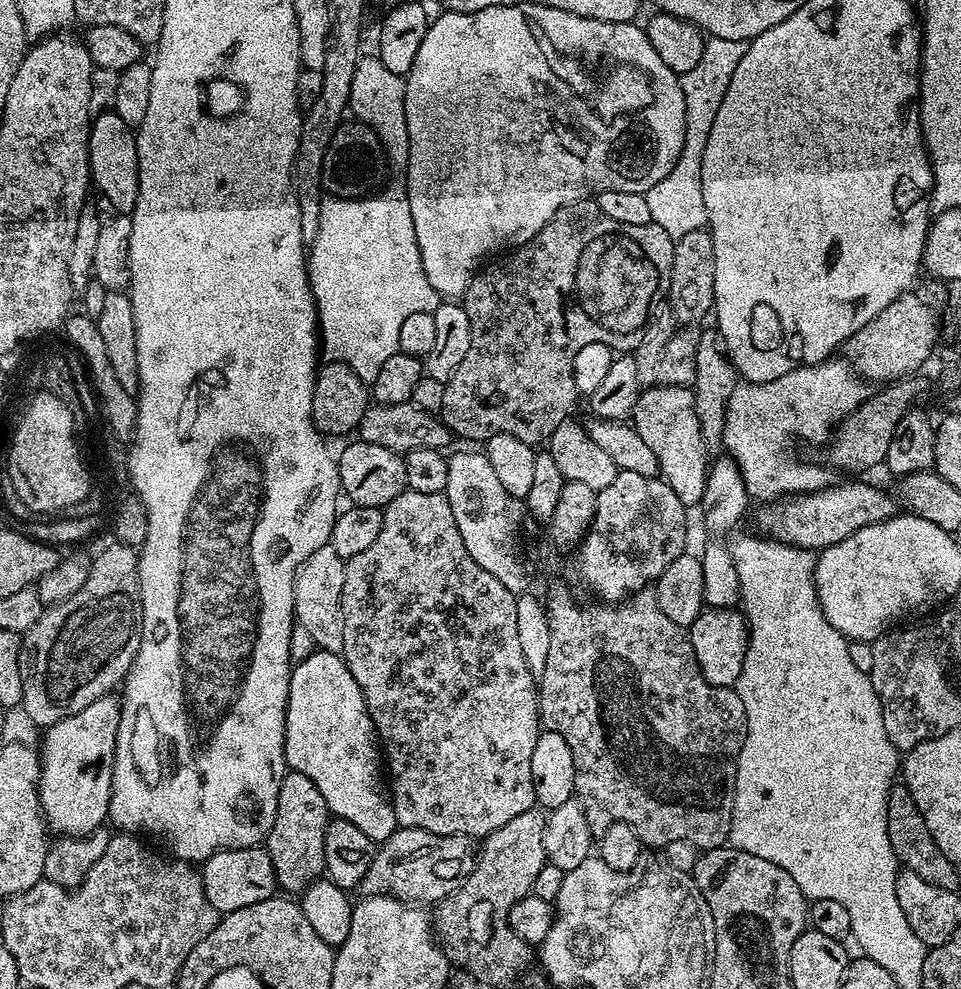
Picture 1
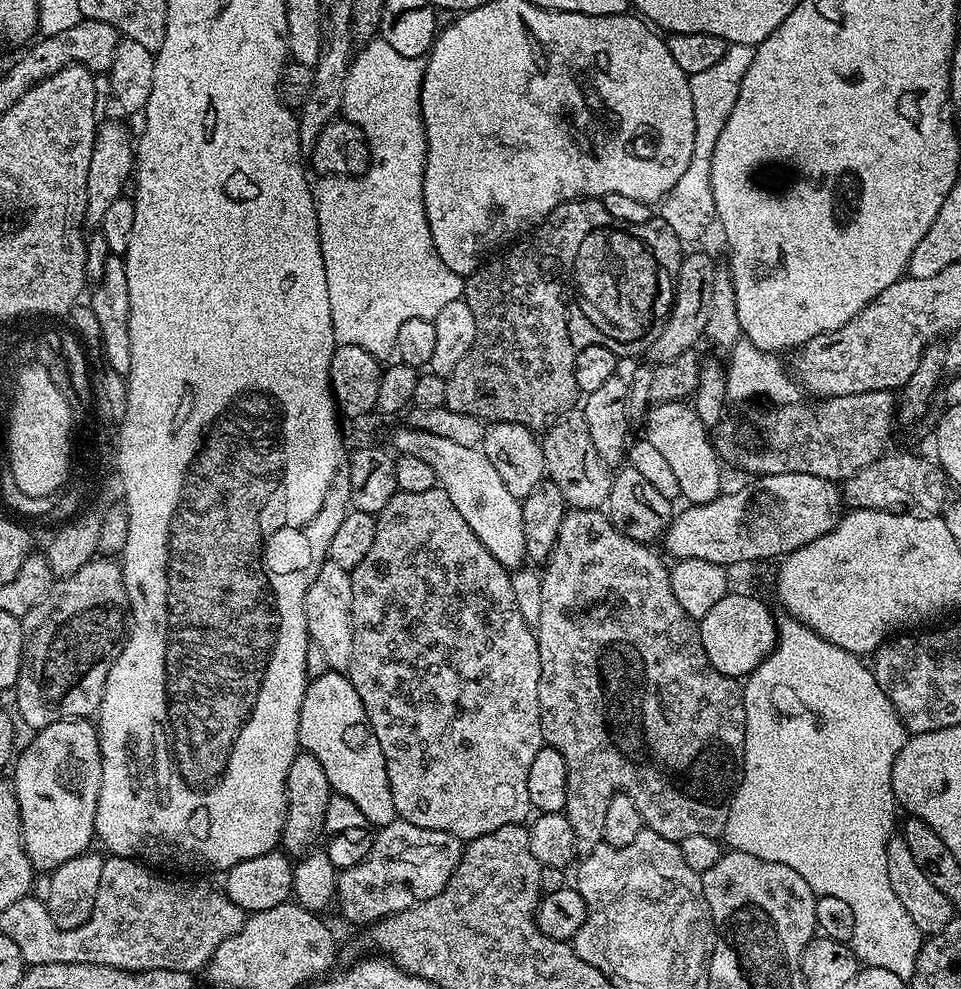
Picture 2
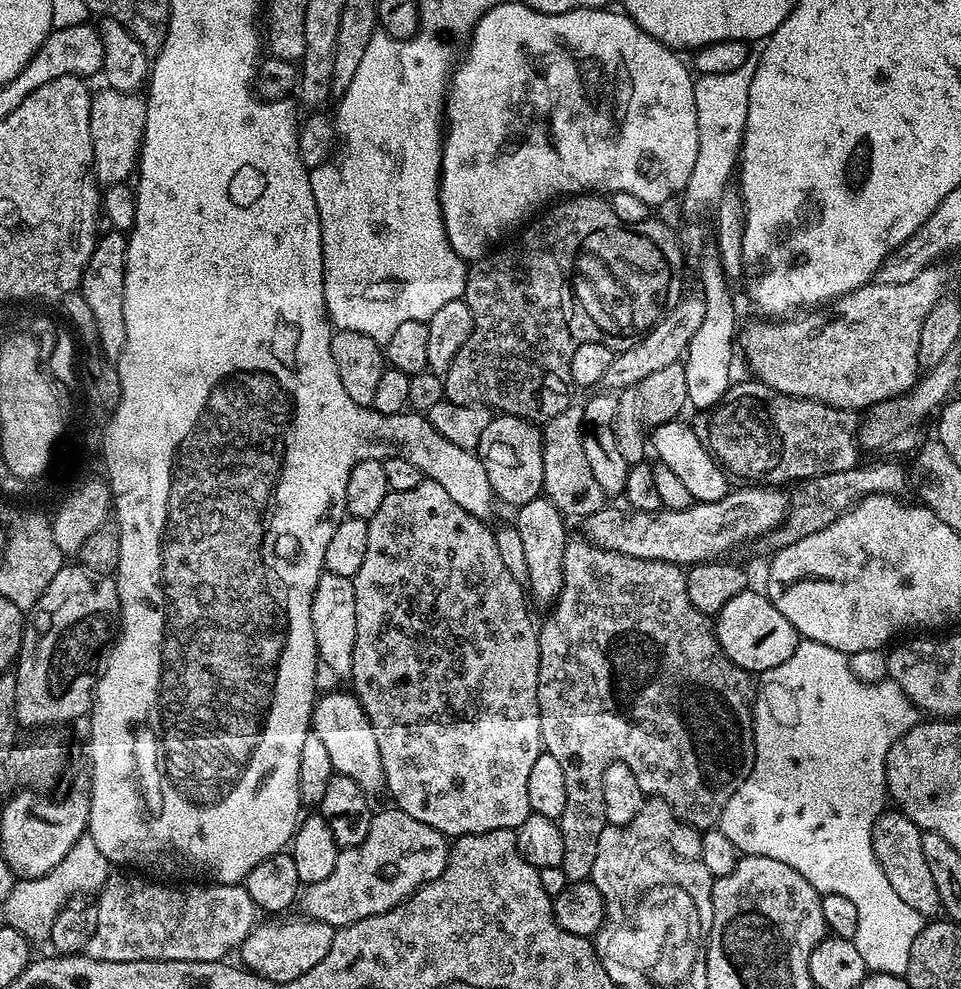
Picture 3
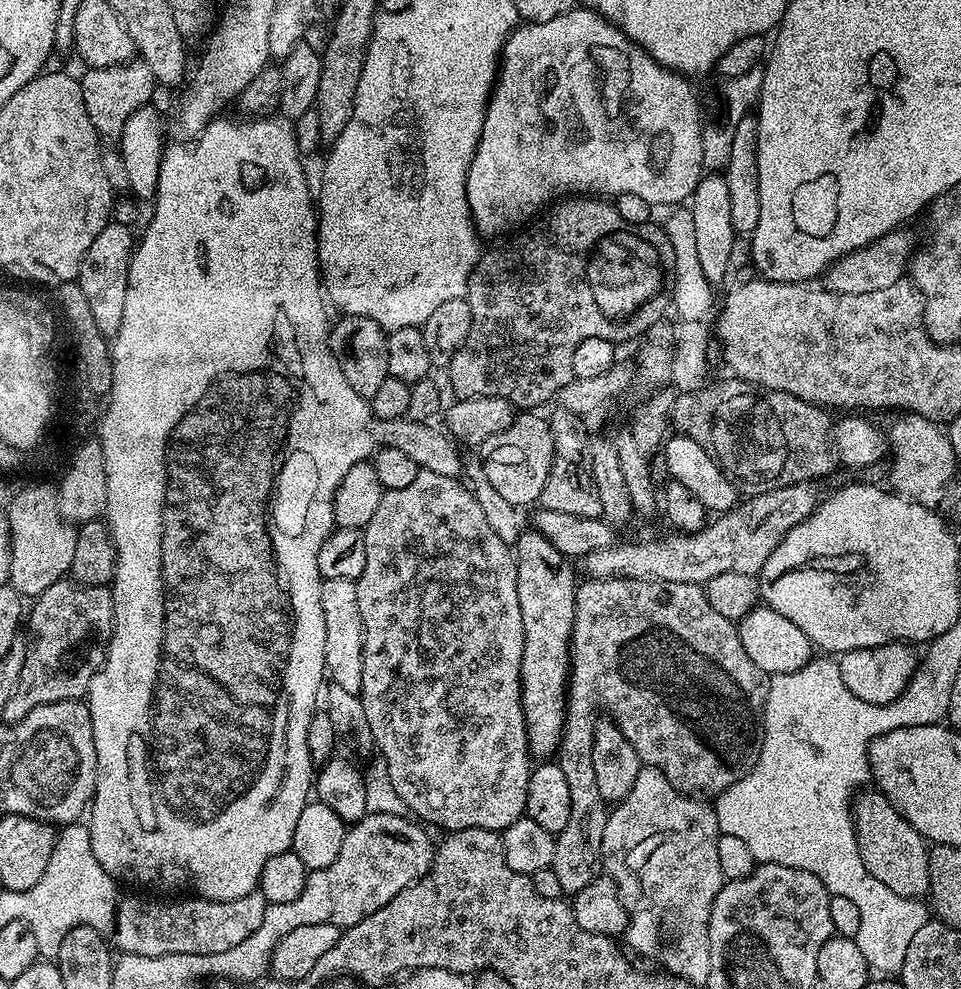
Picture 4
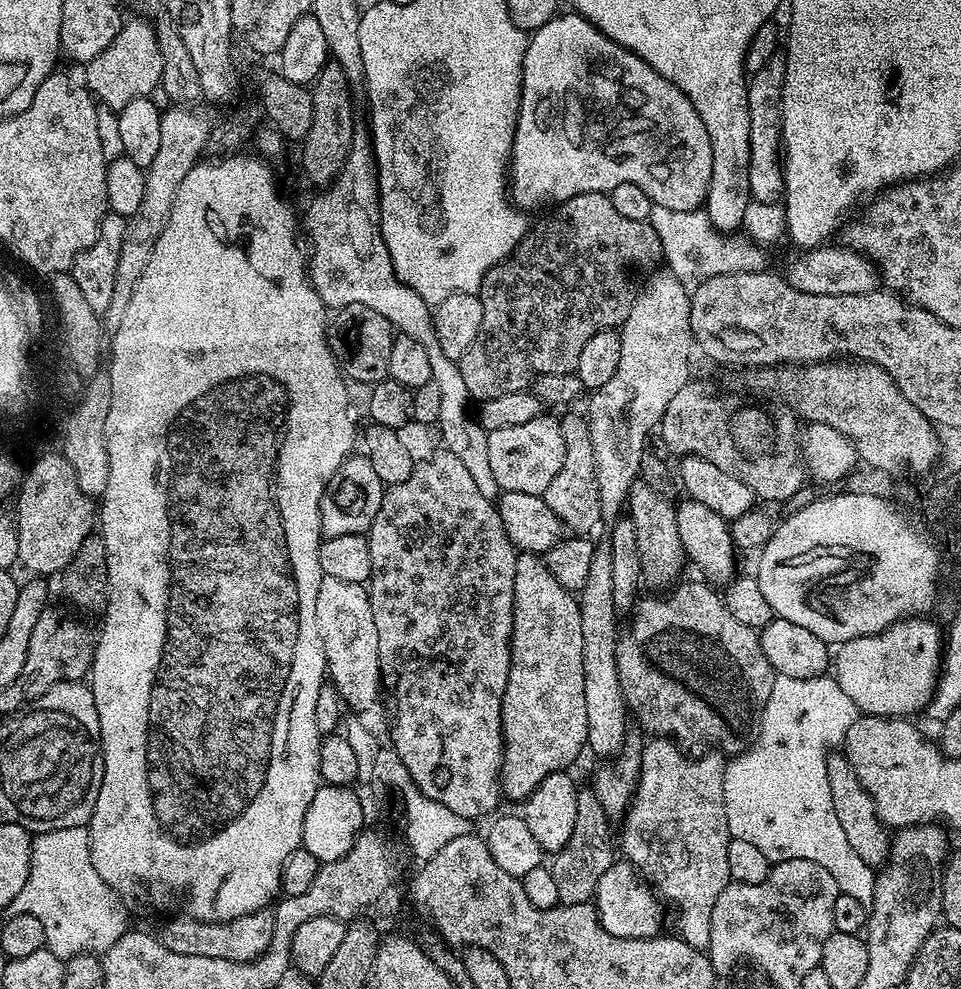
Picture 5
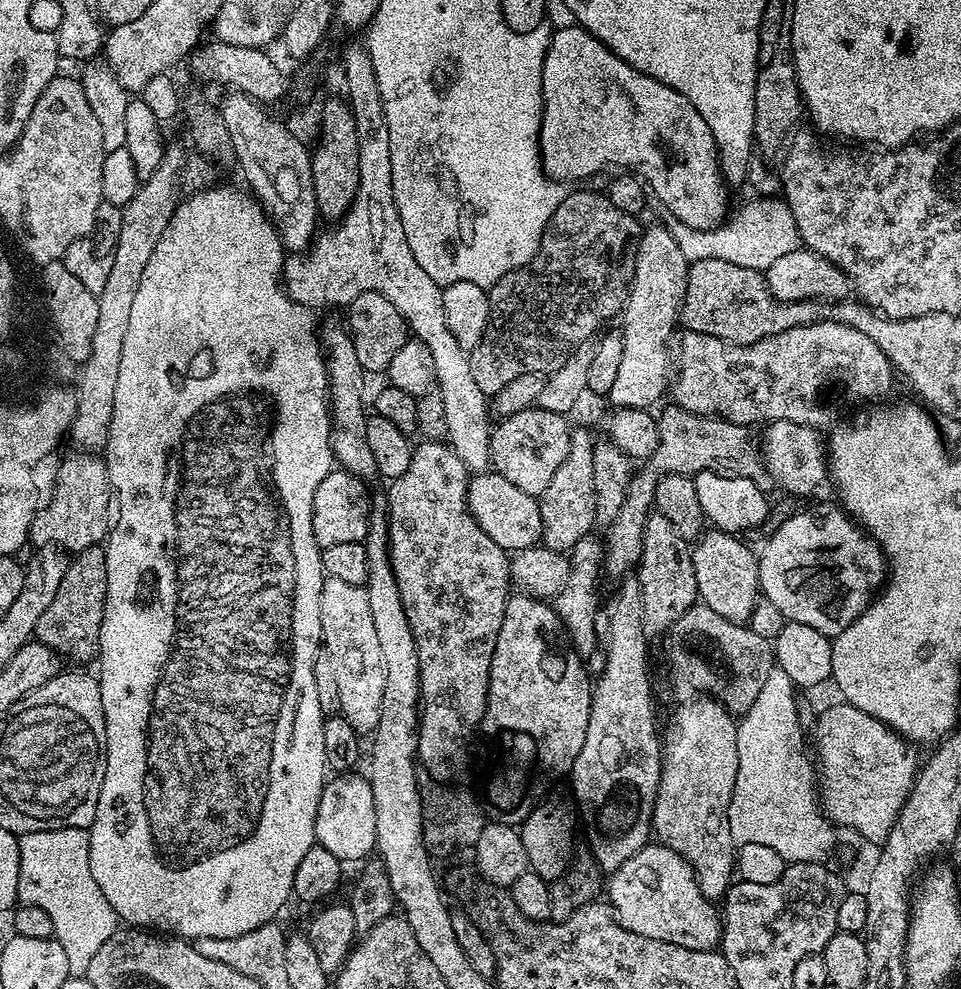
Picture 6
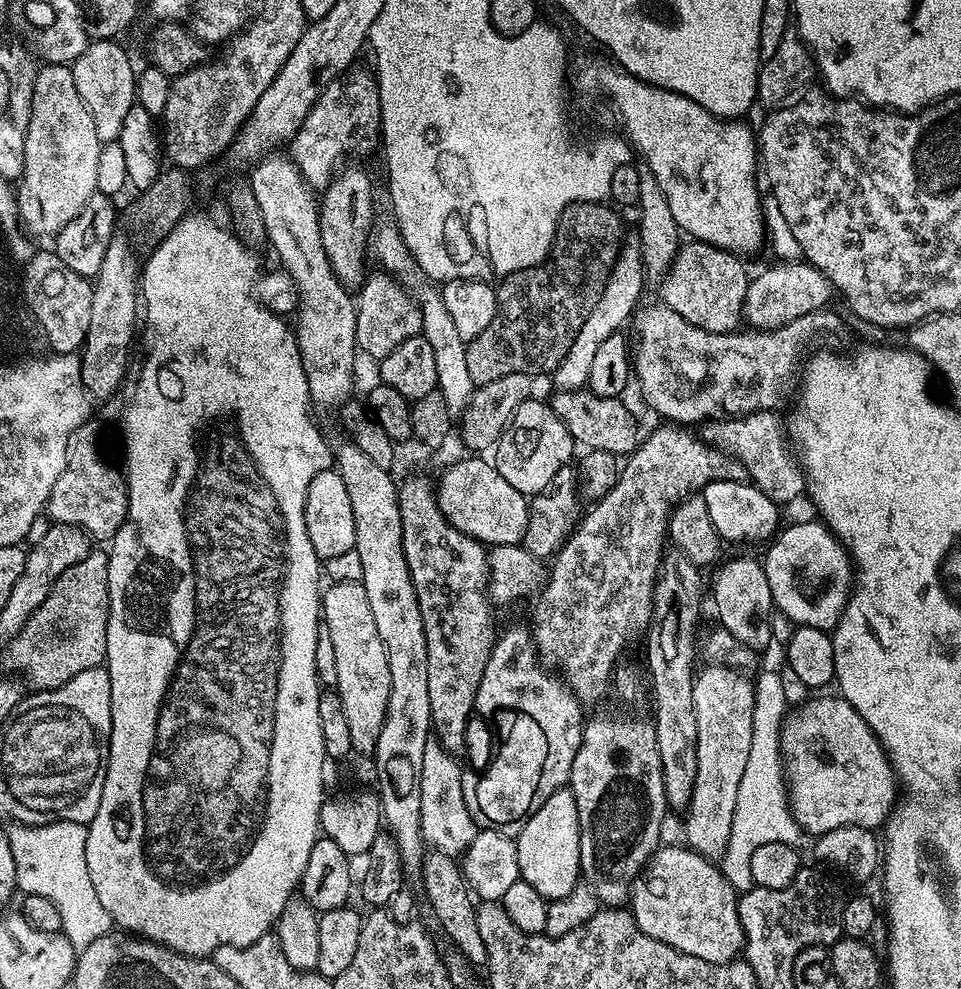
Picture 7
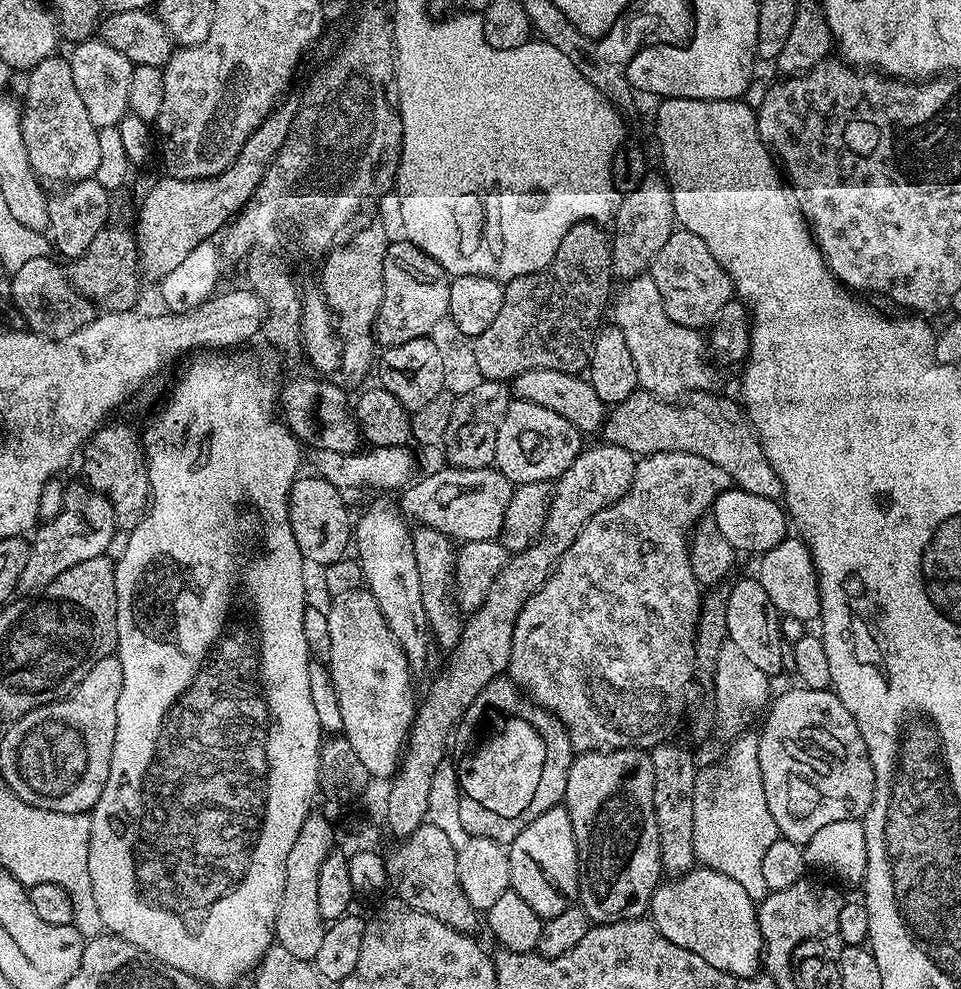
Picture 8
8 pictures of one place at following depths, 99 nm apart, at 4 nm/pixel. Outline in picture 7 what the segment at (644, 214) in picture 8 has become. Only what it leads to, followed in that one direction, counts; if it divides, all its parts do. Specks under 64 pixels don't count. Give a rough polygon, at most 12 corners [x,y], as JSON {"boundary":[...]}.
{"boundary":[[625,235],[618,258],[551,373],[559,391],[587,385],[602,342],[633,319],[646,273],[640,237]]}

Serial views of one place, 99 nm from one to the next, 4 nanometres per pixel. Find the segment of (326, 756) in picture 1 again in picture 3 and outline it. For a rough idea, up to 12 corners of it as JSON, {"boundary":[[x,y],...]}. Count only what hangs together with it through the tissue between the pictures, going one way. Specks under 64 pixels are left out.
{"boundary":[[351,691],[315,701],[311,731],[333,769],[383,793],[374,726]]}

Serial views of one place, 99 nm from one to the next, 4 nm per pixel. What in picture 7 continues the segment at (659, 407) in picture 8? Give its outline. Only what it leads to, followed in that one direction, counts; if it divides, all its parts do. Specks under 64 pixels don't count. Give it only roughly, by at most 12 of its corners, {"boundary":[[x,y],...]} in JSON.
{"boundary":[[775,411],[698,428],[777,506],[806,492]]}

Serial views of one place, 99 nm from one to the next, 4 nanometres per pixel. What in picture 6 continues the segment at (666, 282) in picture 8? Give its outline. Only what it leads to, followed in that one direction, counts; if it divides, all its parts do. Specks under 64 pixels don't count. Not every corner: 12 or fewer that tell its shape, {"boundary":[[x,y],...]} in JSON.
{"boundary":[[688,265],[682,324],[731,344],[821,319],[763,271]]}

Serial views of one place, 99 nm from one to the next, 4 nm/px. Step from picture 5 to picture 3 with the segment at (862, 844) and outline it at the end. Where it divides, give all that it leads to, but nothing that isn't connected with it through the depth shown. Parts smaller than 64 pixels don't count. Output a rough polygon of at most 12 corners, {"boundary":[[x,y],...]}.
{"boundary":[[881,813],[872,845],[898,898],[926,918],[941,911],[921,831]]}

